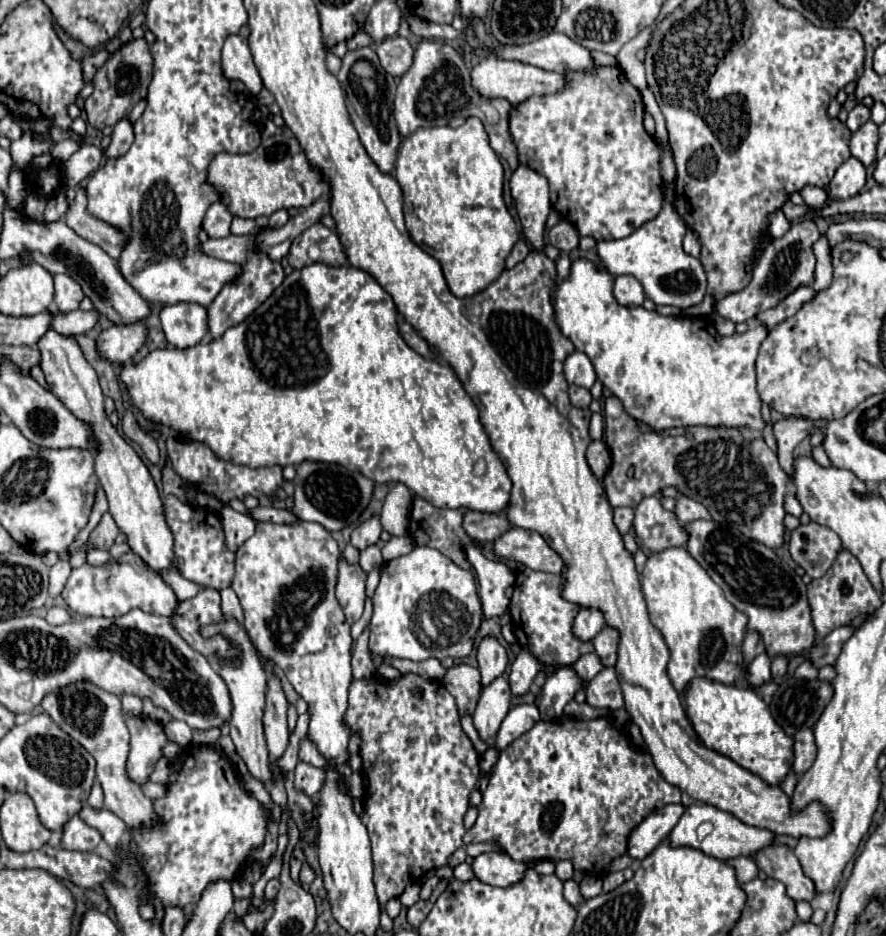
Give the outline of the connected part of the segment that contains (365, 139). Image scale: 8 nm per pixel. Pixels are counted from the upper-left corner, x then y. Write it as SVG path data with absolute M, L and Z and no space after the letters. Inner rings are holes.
M357 48L349 50L343 56L343 66L337 74L337 80L341 88L345 90L345 100L347 100L347 110L349 110L349 120L355 126L361 144L365 146L367 154L373 158L373 162L387 174L393 170L397 148L401 144L399 132L395 128L395 118L393 118L393 98L395 98L395 78L387 72L383 72L379 58L373 48Z

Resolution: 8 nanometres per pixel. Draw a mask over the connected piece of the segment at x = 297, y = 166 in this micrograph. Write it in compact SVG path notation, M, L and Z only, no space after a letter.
M291 132L263 140L251 154L237 156L223 152L215 156L209 166L209 182L225 194L223 202L229 206L231 214L241 218L271 216L281 208L307 208L329 194L325 176L309 164L299 140Z

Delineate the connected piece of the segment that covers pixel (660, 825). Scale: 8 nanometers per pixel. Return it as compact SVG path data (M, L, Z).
M667 804L653 814L649 814L629 836L627 852L635 860L643 860L655 846L667 838L667 834L677 824L679 816L683 814L683 804Z

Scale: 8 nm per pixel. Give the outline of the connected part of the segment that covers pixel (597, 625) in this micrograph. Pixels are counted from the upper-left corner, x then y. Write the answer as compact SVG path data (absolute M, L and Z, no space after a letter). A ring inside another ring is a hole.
M581 608L581 612L575 618L573 632L581 640L593 640L601 628L605 626L605 616L597 608Z

